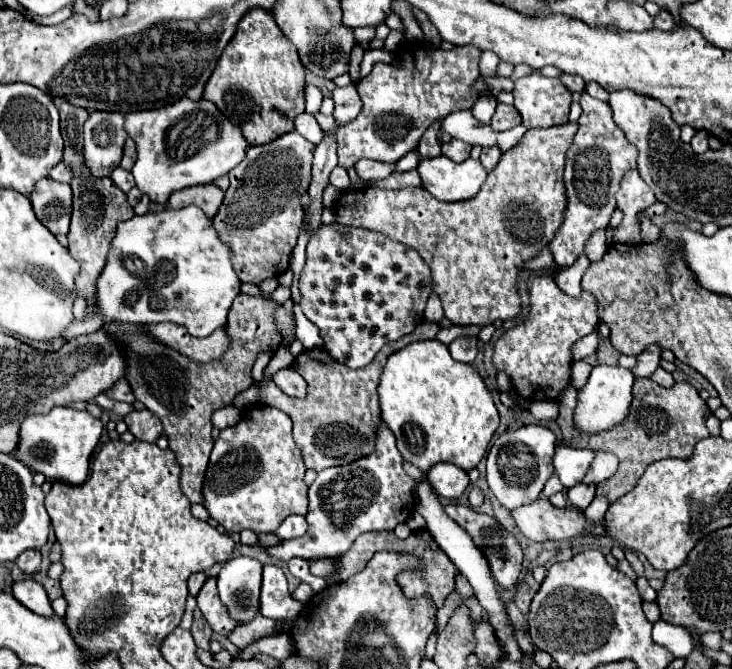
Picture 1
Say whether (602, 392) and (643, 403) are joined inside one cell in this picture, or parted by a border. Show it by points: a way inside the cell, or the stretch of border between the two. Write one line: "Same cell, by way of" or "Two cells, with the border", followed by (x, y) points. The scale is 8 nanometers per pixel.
Two cells, with the border (600, 433), (616, 428), (618, 425), (621, 425), (628, 418), (629, 410), (631, 409), (631, 404), (633, 401), (632, 387), (635, 379)

